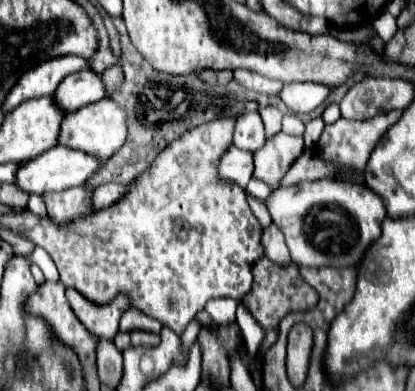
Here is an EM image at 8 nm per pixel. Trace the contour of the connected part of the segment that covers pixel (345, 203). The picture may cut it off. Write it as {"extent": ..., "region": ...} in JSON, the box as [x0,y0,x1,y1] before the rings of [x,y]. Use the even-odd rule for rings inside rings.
{"extent":[267,180,387,266],"region":[[[313,180],[313,182],[301,182],[289,188],[279,188],[273,192],[267,200],[267,208],[271,212],[273,222],[283,230],[291,260],[297,262],[299,266],[355,266],[365,248],[379,238],[381,234],[381,222],[387,216],[385,206],[381,204],[383,200],[369,190],[363,184],[353,184],[353,182],[337,182],[337,180]]]}

